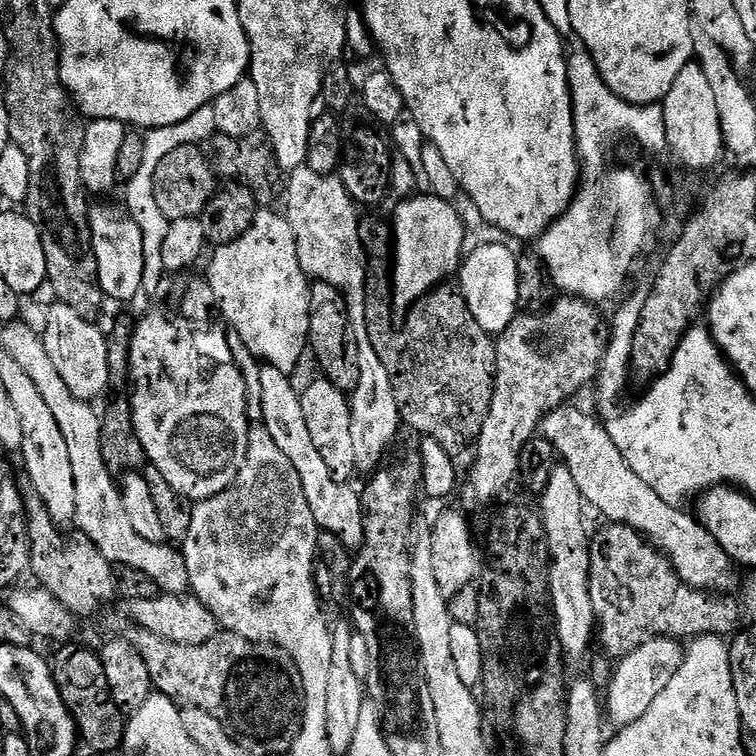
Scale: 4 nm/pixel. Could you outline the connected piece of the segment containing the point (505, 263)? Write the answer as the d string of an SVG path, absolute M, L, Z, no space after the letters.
M484 244L465 255L458 269L458 287L470 306L470 314L490 334L504 332L518 315L518 266L517 253L504 244Z

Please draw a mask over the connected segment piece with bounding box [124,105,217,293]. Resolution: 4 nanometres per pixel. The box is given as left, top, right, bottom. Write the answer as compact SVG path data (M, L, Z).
M211 105L200 108L190 118L176 123L170 127L158 127L149 129L144 136L143 164L142 169L130 181L127 181L124 192L128 213L138 222L138 230L142 230L142 242L144 243L144 287L143 291L156 292L160 288L160 283L166 279L166 273L162 266L162 244L168 233L169 220L158 210L152 195L154 194L154 170L158 168L158 163L166 158L167 154L176 150L182 145L202 144L209 137L215 135L216 123L214 122L214 110Z

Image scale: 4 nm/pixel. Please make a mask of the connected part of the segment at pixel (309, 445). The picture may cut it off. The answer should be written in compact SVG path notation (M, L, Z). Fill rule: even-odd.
M262 367L261 386L262 386L262 426L270 430L270 438L274 438L276 445L294 462L294 470L298 470L298 478L302 478L302 490L306 490L306 502L310 502L310 514L314 514L314 522L317 528L334 534L350 550L359 550L364 545L364 505L359 491L352 489L351 483L343 484L330 474L322 454L314 446L310 439L310 429L306 427L306 418L302 414L302 402L300 401L300 392L298 388L292 385L293 377L287 372L277 368Z

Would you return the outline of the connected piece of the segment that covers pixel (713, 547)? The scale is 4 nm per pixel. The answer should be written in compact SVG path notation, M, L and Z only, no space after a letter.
M561 406L544 418L543 439L556 448L556 455L563 467L574 474L578 490L585 501L592 504L613 524L628 524L635 532L648 537L667 556L672 569L692 588L701 590L728 590L732 584L734 561L706 530L695 515L683 512L683 507L658 498L658 494L630 470L626 458L614 446L610 434L595 415L587 416L580 408Z

